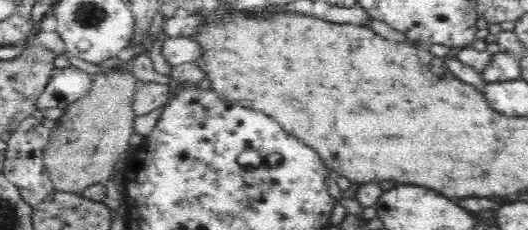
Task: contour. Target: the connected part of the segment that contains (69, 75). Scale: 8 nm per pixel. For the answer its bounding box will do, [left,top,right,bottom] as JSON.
[37,65,93,111]

